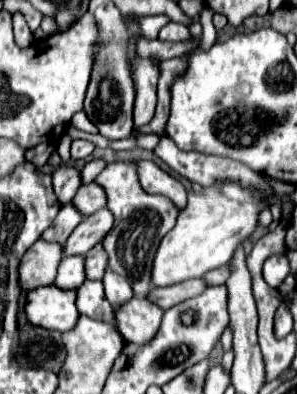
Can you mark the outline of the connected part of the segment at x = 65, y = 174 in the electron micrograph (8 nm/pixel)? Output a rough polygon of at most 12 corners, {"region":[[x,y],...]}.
{"region":[[73,168],[53,172],[53,190],[59,206],[73,200],[81,186]]}

